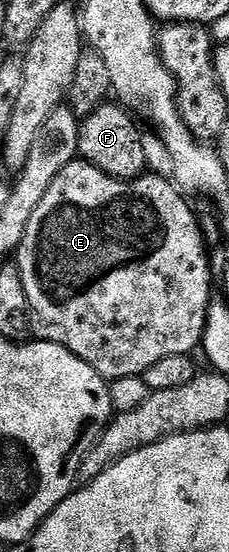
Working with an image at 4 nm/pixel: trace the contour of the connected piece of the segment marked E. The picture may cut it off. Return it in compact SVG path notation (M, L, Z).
M76 158L53 178L52 184L45 191L45 196L38 202L33 214L29 215L24 237L19 244L17 251L19 281L27 299L30 331L38 339L65 346L65 350L69 350L77 358L93 366L93 370L97 370L97 374L101 374L108 382L117 378L142 376L146 368L153 366L153 362L161 362L161 358L169 358L169 354L191 356L194 348L196 351L200 347L203 329L206 327L207 309L212 299L211 288L213 292L213 277L208 251L203 250L205 236L201 231L200 221L198 219L195 221L194 214L187 209L186 202L182 200L184 197L180 189L170 179L167 180L150 174L144 174L130 182L117 180L107 176L100 168L95 168L86 160Z

